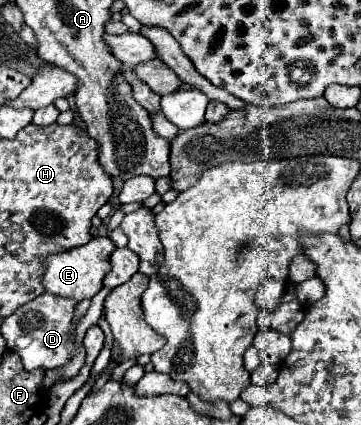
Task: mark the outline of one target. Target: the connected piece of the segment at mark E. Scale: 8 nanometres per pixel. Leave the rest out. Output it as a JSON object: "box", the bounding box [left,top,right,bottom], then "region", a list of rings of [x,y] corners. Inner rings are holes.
{"box":[44,236,116,302],"region":[[[94,236],[84,246],[48,256],[48,260],[46,260],[48,266],[46,266],[46,274],[44,274],[46,292],[56,294],[56,296],[68,296],[68,298],[74,298],[76,302],[82,302],[84,298],[92,298],[102,288],[102,280],[110,270],[108,258],[114,250],[116,250],[116,246],[108,236]]]}

